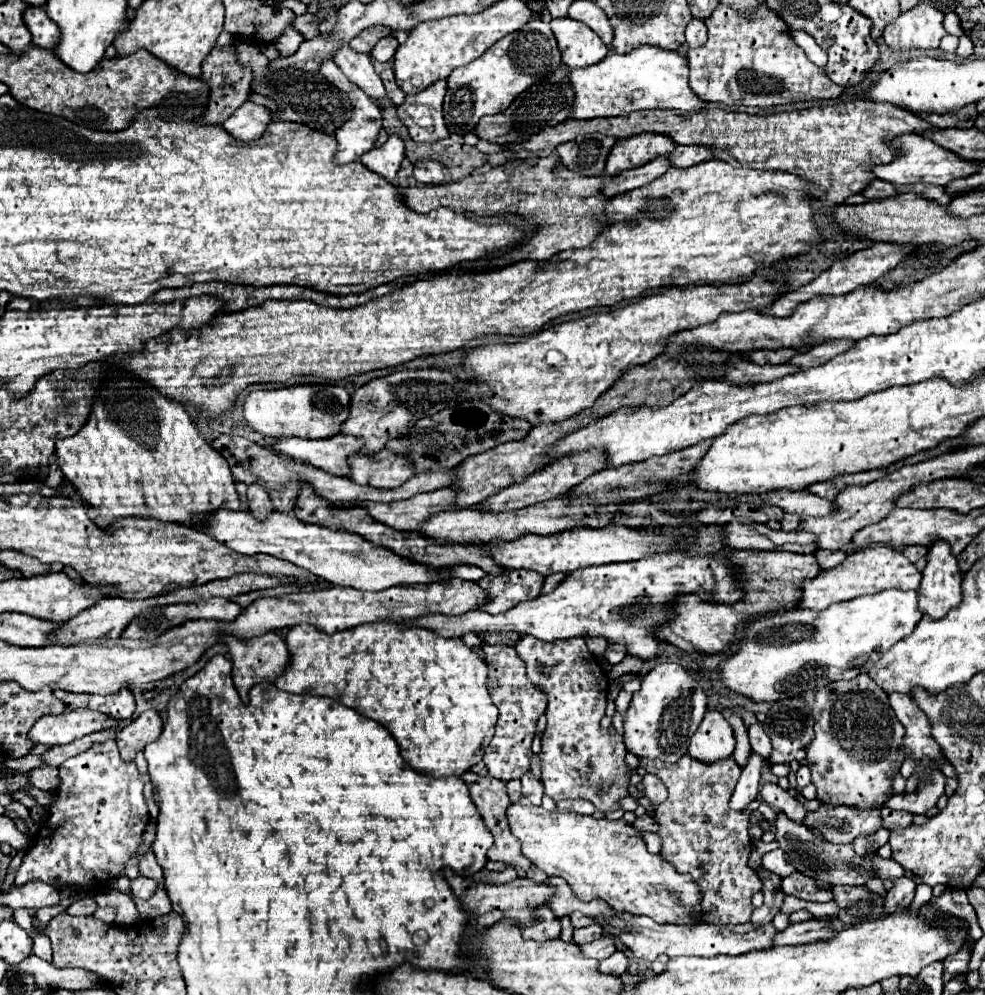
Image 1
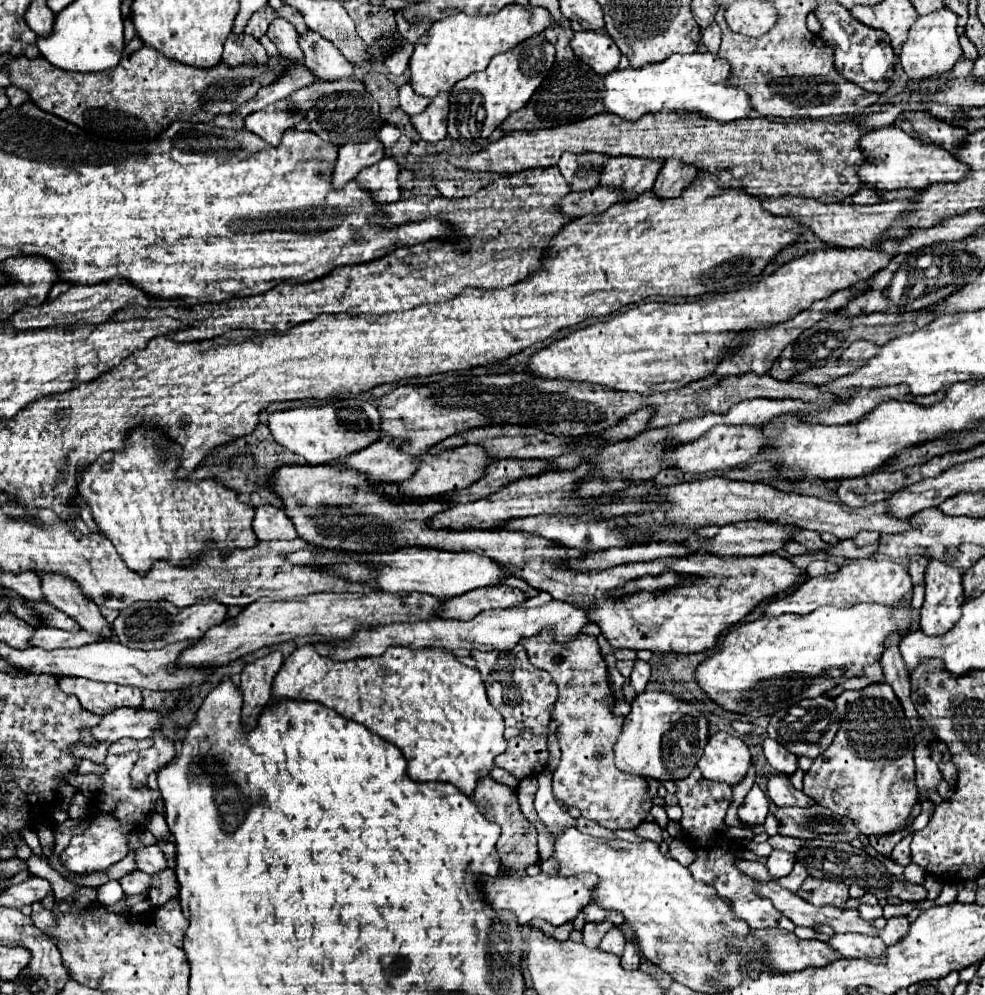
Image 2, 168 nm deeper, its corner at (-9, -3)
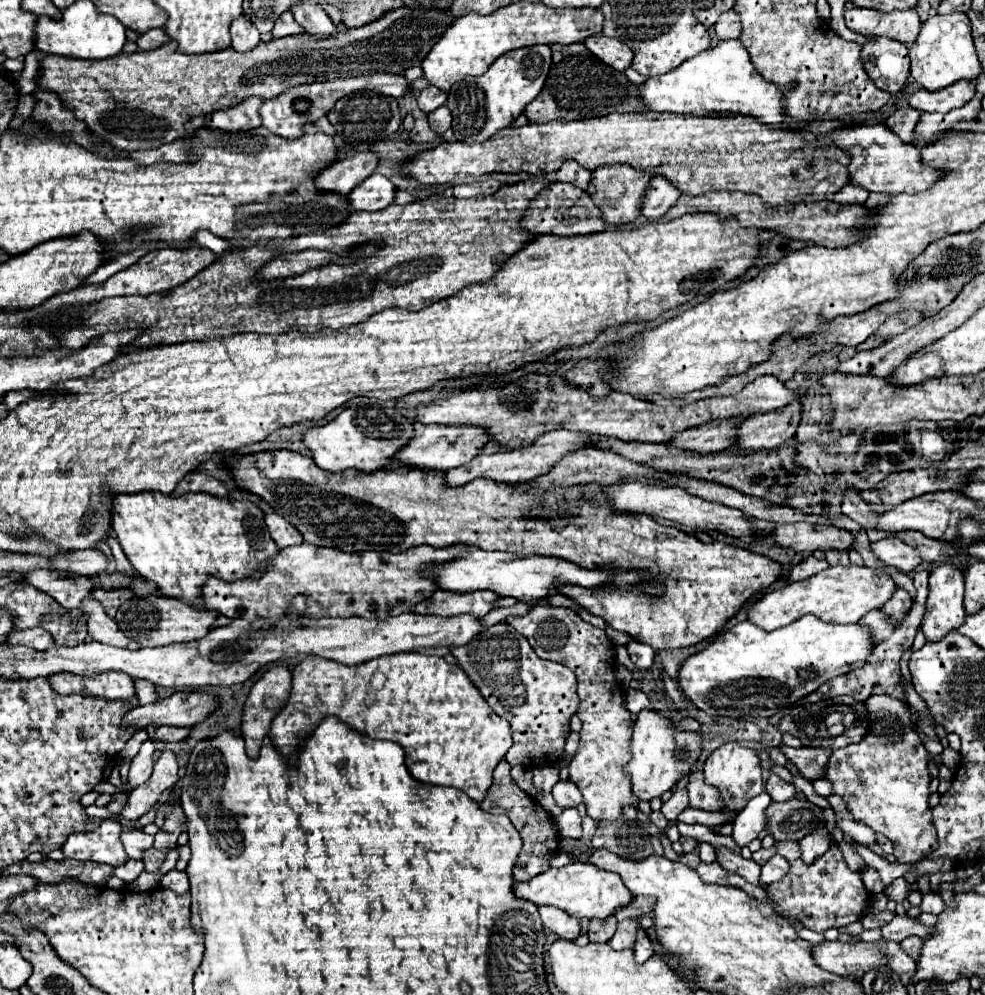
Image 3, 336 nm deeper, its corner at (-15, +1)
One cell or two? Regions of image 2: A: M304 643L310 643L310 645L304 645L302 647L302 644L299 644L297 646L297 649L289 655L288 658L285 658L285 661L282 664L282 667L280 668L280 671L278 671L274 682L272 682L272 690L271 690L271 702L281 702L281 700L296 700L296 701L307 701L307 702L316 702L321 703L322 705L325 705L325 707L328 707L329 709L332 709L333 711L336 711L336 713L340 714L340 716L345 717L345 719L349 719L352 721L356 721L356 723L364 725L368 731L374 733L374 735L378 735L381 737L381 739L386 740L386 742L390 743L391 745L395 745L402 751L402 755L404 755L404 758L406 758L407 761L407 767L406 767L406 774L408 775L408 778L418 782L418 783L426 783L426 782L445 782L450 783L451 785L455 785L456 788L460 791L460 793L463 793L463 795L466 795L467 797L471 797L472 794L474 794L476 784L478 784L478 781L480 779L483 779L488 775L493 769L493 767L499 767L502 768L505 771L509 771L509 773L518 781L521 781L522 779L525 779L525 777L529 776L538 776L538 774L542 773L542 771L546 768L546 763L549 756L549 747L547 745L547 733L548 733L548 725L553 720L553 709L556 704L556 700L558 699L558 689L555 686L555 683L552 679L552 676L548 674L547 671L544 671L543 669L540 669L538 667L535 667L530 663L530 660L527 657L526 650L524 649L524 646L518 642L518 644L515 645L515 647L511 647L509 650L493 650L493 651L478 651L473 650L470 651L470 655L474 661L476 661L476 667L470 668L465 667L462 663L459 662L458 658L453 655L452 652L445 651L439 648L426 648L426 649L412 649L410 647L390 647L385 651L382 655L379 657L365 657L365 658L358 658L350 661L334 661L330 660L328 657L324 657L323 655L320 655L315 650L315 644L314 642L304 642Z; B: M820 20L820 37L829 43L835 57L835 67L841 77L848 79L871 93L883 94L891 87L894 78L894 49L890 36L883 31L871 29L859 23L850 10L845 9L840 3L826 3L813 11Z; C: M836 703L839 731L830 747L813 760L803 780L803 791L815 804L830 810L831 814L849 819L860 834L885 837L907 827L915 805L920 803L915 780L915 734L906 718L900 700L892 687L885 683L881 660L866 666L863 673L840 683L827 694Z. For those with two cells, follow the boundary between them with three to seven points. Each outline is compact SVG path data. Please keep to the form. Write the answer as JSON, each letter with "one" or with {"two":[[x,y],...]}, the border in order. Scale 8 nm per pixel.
{"A":{"two":[[474,668],[481,677],[487,700],[504,721],[506,748],[494,760],[495,765]]},"B":"one","C":{"two":[[884,682],[871,684],[863,688],[844,690],[833,700]]}}

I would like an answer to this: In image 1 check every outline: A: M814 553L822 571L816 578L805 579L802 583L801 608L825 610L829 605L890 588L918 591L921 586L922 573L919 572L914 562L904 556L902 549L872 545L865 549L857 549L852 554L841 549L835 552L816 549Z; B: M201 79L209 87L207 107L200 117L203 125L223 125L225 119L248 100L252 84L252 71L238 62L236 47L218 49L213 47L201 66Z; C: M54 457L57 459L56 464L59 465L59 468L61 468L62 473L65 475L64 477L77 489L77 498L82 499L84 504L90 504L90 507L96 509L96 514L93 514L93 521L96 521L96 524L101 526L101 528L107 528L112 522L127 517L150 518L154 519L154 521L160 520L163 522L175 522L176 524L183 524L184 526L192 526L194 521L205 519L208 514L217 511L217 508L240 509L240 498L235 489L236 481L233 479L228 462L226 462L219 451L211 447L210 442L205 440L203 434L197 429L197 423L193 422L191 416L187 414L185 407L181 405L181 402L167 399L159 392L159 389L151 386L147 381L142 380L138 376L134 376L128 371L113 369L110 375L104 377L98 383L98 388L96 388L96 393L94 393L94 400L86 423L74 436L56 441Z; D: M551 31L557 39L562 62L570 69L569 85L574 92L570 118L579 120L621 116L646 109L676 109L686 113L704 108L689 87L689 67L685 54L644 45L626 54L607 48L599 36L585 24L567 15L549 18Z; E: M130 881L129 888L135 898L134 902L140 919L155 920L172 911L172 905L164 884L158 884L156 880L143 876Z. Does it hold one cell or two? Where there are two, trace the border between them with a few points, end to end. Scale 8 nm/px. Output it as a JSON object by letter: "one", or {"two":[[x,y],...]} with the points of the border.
{"A":{"two":[[849,554],[834,567],[822,569]]},"B":"one","C":"one","D":{"two":[[609,49],[595,63],[570,69]]},"E":{"two":[[158,884],[156,891],[151,897],[147,899],[135,898]]}}

